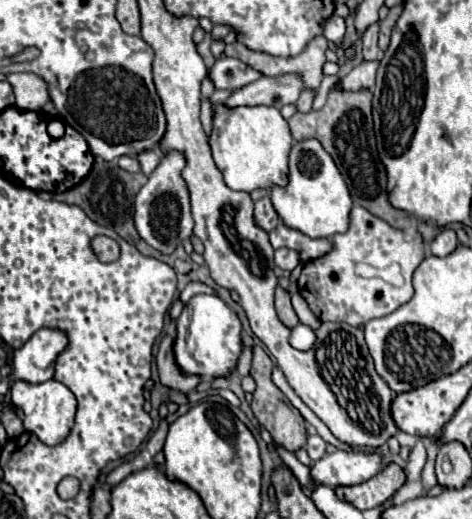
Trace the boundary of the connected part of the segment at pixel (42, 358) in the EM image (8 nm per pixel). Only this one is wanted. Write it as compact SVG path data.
M40 328L22 348L14 350L14 370L10 380L26 380L32 384L50 380L54 376L54 362L66 344L66 332Z

